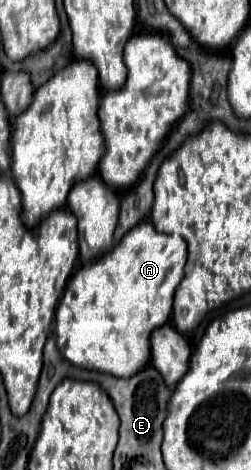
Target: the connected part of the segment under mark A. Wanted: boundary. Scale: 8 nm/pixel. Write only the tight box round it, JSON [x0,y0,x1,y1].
[55,221,187,379]

